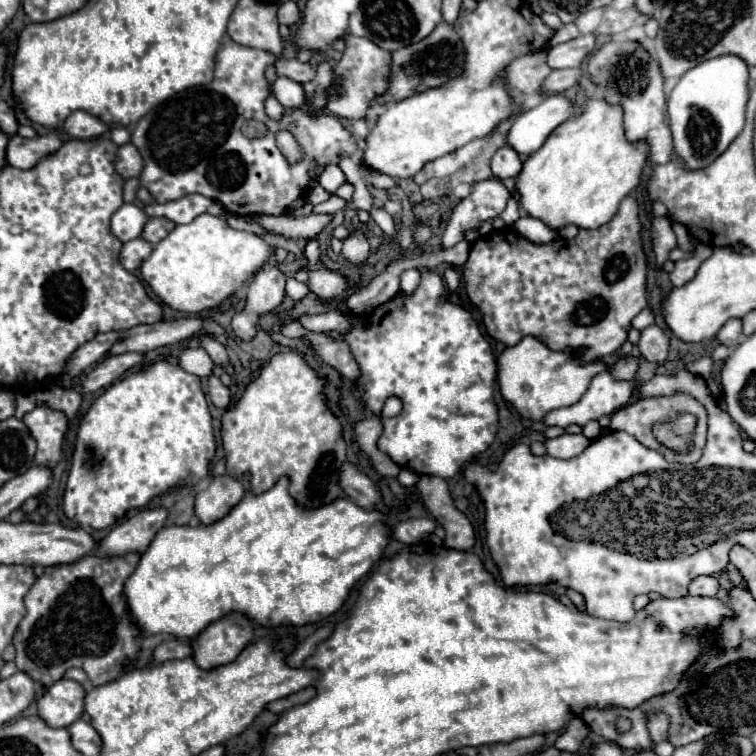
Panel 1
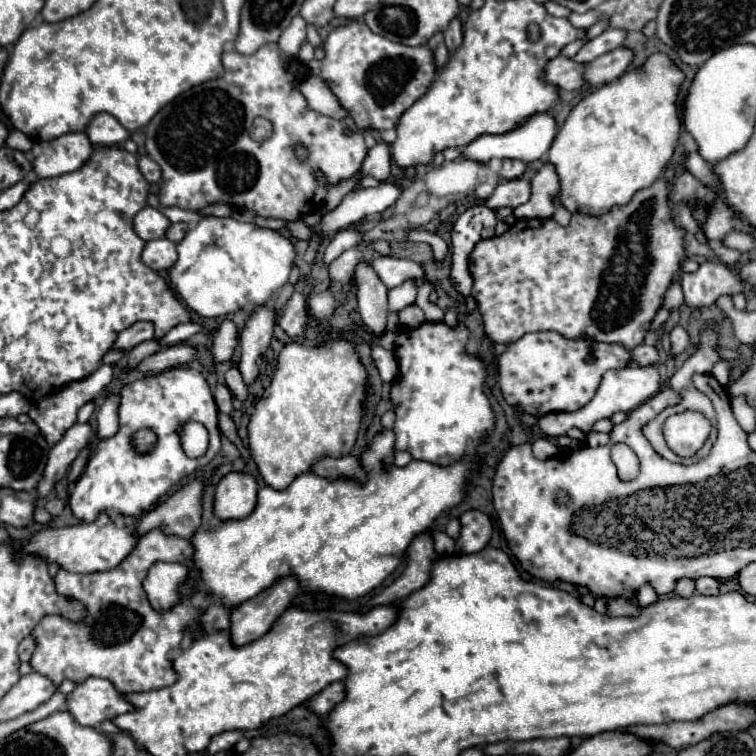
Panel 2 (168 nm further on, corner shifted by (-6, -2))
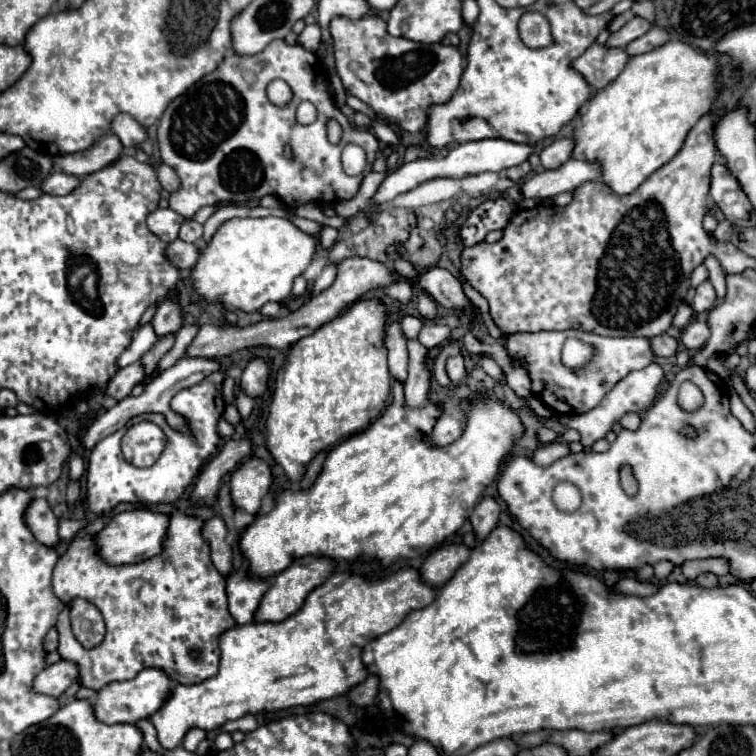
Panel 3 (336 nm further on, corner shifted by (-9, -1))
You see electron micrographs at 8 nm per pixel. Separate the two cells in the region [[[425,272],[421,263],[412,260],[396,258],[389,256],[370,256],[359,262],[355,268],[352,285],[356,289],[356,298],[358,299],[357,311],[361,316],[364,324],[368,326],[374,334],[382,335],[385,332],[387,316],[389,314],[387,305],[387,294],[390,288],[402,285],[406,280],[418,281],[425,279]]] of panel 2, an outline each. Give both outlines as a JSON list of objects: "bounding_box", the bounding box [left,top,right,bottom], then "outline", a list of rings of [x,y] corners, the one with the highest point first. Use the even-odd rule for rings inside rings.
[{"bounding_box":[370,256,425,289],"outline":[[[370,256],[371,265],[380,280],[390,289],[406,280],[418,281],[425,279],[421,263],[412,260],[389,256]]]},{"bounding_box":[352,257,389,334],"outline":[[[370,257],[365,258],[356,266],[352,285],[355,286],[356,298],[358,299],[357,311],[364,324],[374,334],[386,333],[389,289],[375,273]]]}]

